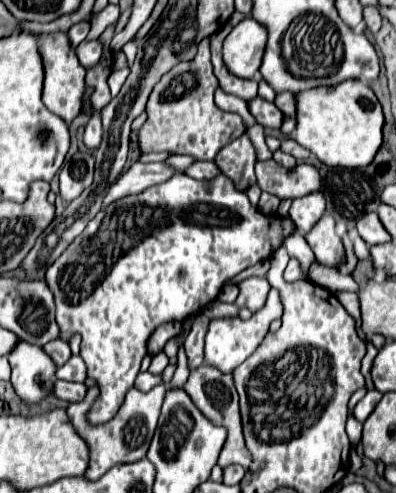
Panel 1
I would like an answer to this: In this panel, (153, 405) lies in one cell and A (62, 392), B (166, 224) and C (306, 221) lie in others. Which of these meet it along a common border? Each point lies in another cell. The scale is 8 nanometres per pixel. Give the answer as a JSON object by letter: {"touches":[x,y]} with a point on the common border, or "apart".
{"A":{"touches":[81,398]},"B":{"touches":[95,401]},"C":"apart"}

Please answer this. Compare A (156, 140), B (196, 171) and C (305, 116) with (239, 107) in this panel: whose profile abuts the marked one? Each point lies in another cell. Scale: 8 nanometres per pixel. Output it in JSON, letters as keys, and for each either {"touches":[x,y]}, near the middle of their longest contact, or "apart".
{"A":{"touches":[228,111]},"B":"apart","C":"apart"}

